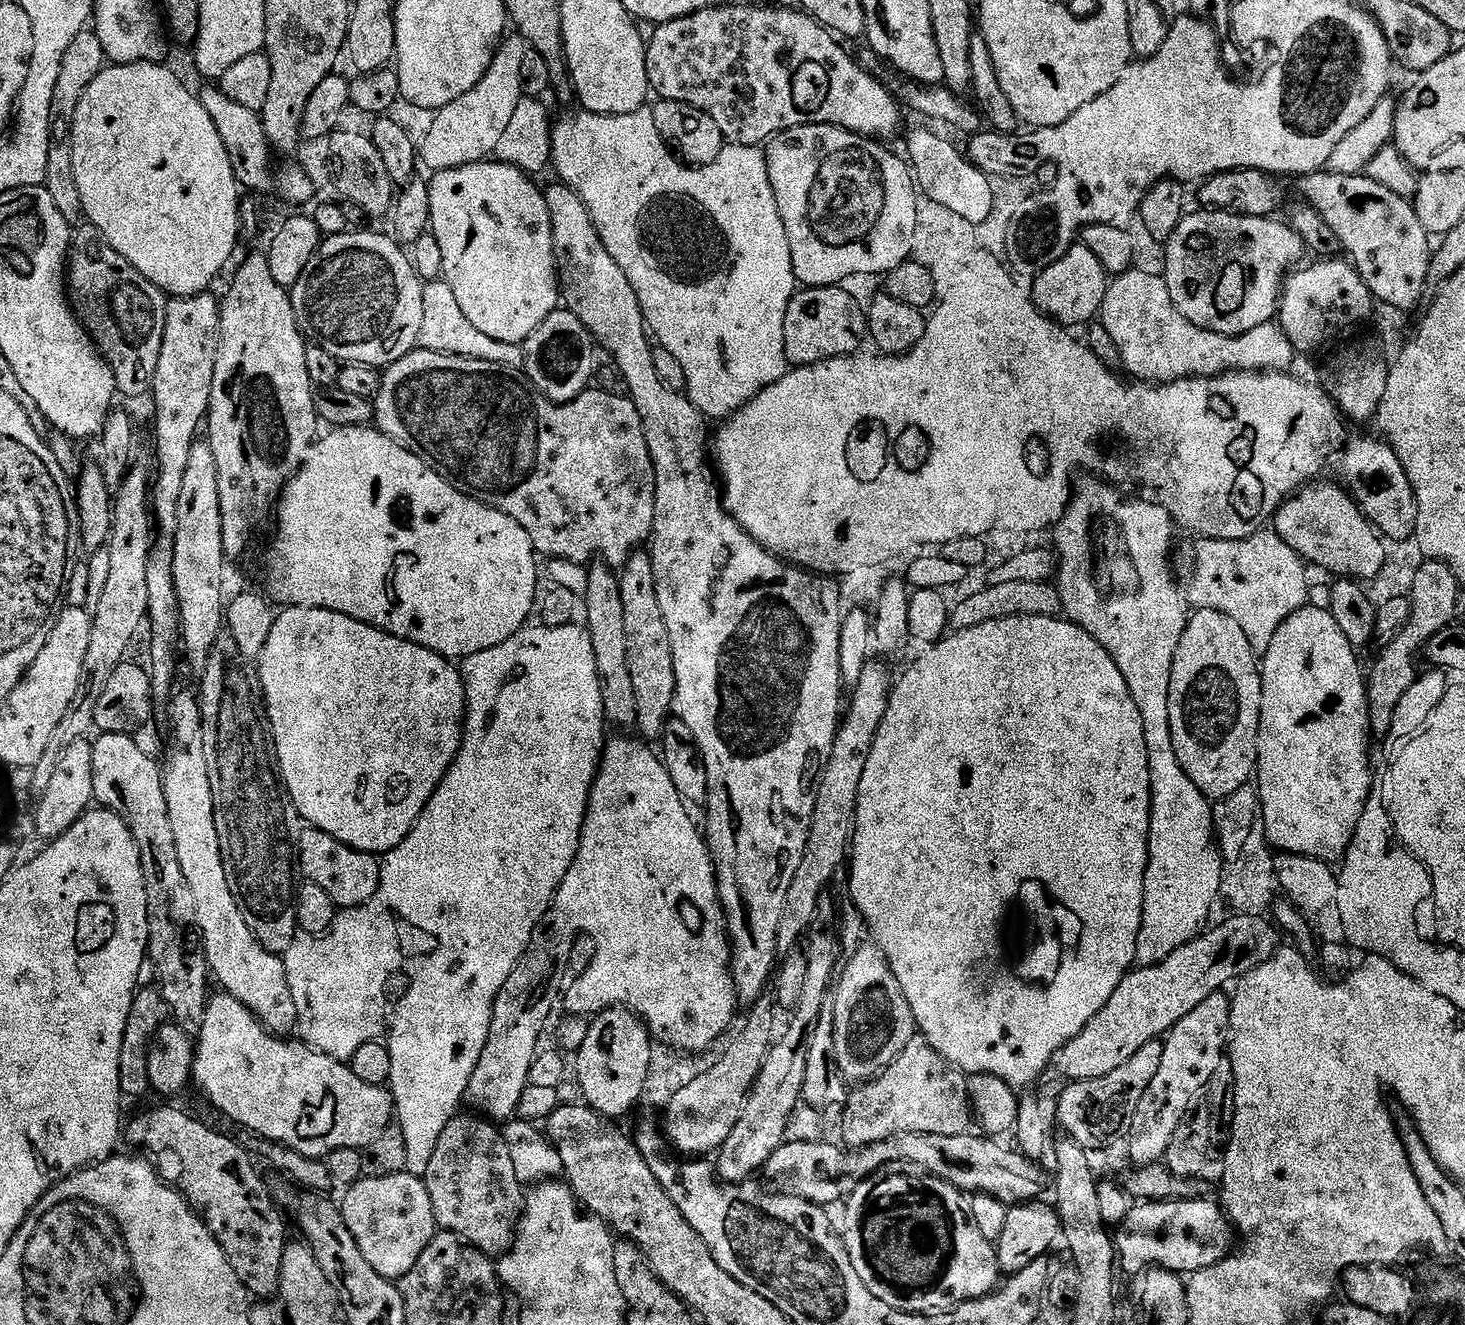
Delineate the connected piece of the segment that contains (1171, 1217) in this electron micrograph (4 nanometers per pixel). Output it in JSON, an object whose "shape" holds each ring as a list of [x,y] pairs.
{"shape":[[[1200,1199],[1154,1200],[1133,1206],[1114,1232],[1119,1267],[1137,1274],[1150,1268],[1191,1274],[1225,1260],[1234,1248],[1232,1221],[1215,1199]]]}

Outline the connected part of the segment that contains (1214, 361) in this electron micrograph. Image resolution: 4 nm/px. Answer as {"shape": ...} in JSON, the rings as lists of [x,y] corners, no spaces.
{"shape":[[[1129,270],[1115,277],[1106,290],[1106,298],[1098,313],[1098,323],[1106,328],[1120,355],[1120,364],[1129,372],[1129,377],[1139,378],[1144,382],[1171,384],[1173,380],[1186,380],[1193,376],[1222,376],[1226,372],[1282,372],[1291,369],[1292,360],[1288,356],[1280,356],[1277,360],[1268,360],[1268,352],[1293,351],[1290,338],[1280,329],[1279,323],[1273,322],[1254,326],[1254,330],[1246,330],[1241,336],[1214,334],[1210,330],[1202,330],[1190,322],[1190,318],[1182,318],[1178,314],[1178,306],[1170,298],[1170,290],[1166,286],[1163,275],[1152,272],[1136,272]]]}

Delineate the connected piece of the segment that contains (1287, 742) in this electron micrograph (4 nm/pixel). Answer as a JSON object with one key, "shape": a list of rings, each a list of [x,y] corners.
{"shape":[[[1311,606],[1300,608],[1294,614],[1290,614],[1290,618],[1286,618],[1286,622],[1282,622],[1282,626],[1278,626],[1278,634],[1274,634],[1274,642],[1270,642],[1270,650],[1266,650],[1262,654],[1262,679],[1264,681],[1264,689],[1262,690],[1262,706],[1260,707],[1260,733],[1257,738],[1257,762],[1256,772],[1258,773],[1258,780],[1260,776],[1260,784],[1258,783],[1258,793],[1260,798],[1261,814],[1264,815],[1265,822],[1265,836],[1268,843],[1273,849],[1280,852],[1293,852],[1299,856],[1312,856],[1315,860],[1322,860],[1325,862],[1332,862],[1343,857],[1344,853],[1348,851],[1352,844],[1352,836],[1356,832],[1358,822],[1364,813],[1364,807],[1368,801],[1368,795],[1372,793],[1372,786],[1374,783],[1374,772],[1372,776],[1372,760],[1368,757],[1368,740],[1370,741],[1370,718],[1368,717],[1368,685],[1366,683],[1365,673],[1360,673],[1360,660],[1357,649],[1352,647],[1352,643],[1346,638],[1346,634],[1342,634],[1342,630],[1338,626],[1338,622],[1334,622],[1332,613],[1326,609],[1316,609]]]}

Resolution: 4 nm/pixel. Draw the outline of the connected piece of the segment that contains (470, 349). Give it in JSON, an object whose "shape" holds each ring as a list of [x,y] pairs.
{"shape":[[[440,278],[424,285],[419,347],[428,352],[465,356],[482,362],[494,362],[517,370],[524,367],[523,347],[510,342],[498,342],[494,338],[489,338],[487,334],[482,334],[482,330],[477,330],[471,324],[470,318],[466,318],[466,314],[462,314],[462,306],[458,306],[458,298],[454,298],[454,290],[450,290],[450,286]]]}

